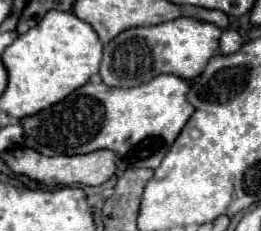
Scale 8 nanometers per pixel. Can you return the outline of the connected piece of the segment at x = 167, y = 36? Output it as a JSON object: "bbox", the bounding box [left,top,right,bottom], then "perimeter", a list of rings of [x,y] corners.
{"bbox":[100,18,222,88],"perimeter":[[[178,18],[146,28],[128,28],[104,46],[100,78],[112,88],[140,86],[160,74],[174,74],[192,82],[206,68],[206,60],[214,56],[220,34],[222,30],[218,26],[194,18]]]}

